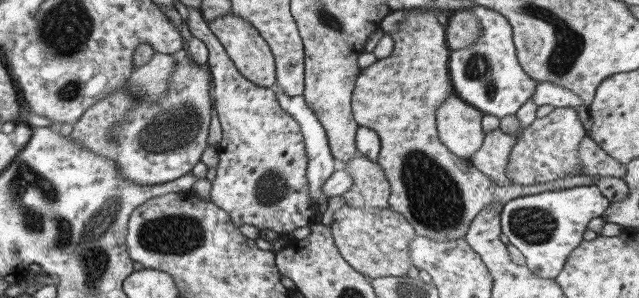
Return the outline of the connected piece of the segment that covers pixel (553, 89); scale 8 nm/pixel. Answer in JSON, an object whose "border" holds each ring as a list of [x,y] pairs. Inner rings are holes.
{"border":[[[548,81],[539,83],[535,86],[530,99],[534,101],[536,107],[546,105],[551,106],[553,109],[564,107],[572,108],[572,110],[576,112],[581,126],[584,128],[585,136],[590,137],[592,120],[588,115],[586,105],[580,105],[580,99],[574,97],[574,94],[570,93],[570,91],[566,91],[564,87],[558,87],[558,85],[548,83]]]}

